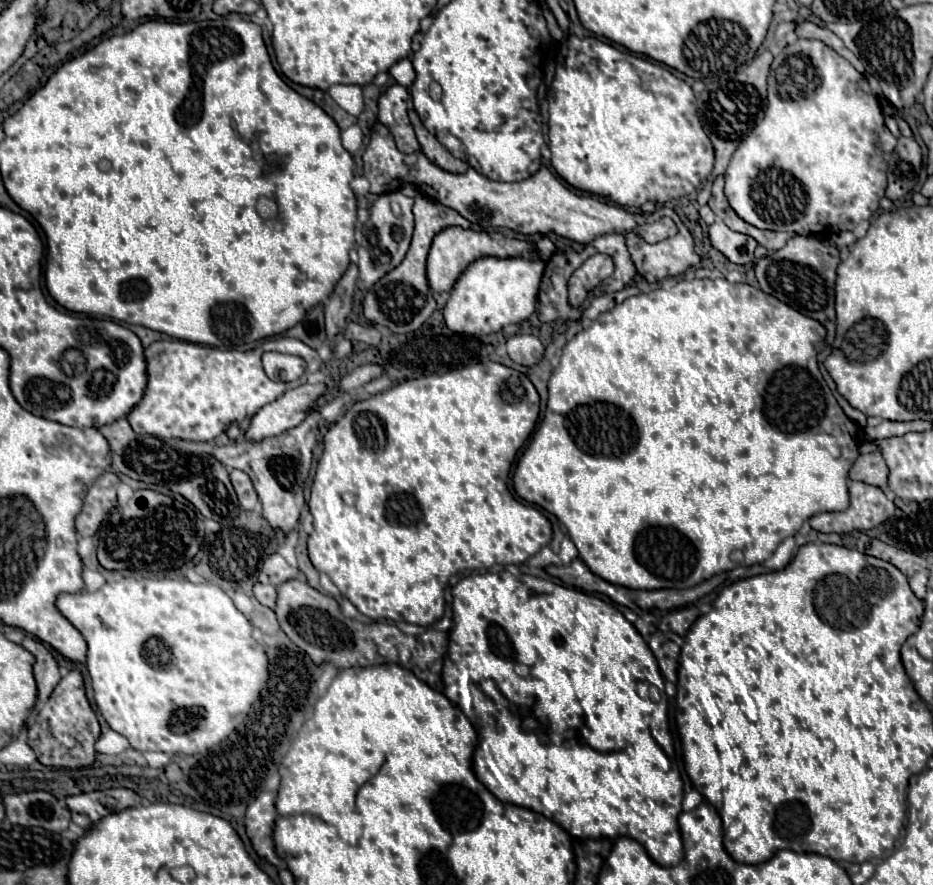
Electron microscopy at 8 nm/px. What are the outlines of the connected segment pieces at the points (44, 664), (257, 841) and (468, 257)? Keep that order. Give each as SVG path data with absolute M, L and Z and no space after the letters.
M30 635L22 641L22 647L28 649L36 657L34 675L36 675L36 683L38 683L38 699L46 701L50 697L50 693L54 691L54 685L58 685L58 681L60 681L58 663L52 657L52 653L46 649L46 645L42 645L42 641L38 641Z
M276 791L260 793L246 811L246 833L256 853L268 859L272 865L280 865L280 857L274 849L274 821L276 821Z
M462 227L444 229L442 233L438 233L438 237L434 237L430 257L428 257L428 281L430 281L430 287L436 293L450 291L454 287L454 283L458 281L458 277L462 275L462 271L470 263L474 263L476 259L480 259L480 257L508 259L508 257L520 257L524 251L536 251L542 261L548 261L554 255L556 247L546 237L532 243L532 241L522 241L522 239L514 239L514 237L504 239L504 235L500 231L472 231L472 229L462 229Z

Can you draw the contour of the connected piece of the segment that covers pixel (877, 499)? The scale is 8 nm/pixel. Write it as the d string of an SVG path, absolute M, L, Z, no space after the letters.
M850 481L850 507L840 513L818 513L810 519L812 529L822 533L850 533L878 527L894 515L894 501L880 487Z

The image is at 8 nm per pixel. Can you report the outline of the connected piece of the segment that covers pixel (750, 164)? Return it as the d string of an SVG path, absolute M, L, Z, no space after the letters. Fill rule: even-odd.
M798 39L774 59L768 77L766 115L736 149L726 169L724 189L730 207L758 229L796 231L800 235L852 231L860 221L872 217L887 186L888 163L878 147L880 123L880 105L864 75L822 41ZM770 169L782 169L790 175L768 175Z

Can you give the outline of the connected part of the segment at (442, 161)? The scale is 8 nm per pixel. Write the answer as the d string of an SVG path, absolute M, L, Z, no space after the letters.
M414 109L408 111L408 117L410 117L410 123L412 123L414 131L416 131L416 137L418 137L418 143L420 143L420 147L422 147L422 153L424 153L436 167L440 167L440 169L444 169L444 171L448 171L448 173L466 173L466 171L468 171L468 165L466 165L464 161L452 157L452 155L438 143L438 139L436 139L432 133L426 131L426 127L422 125L422 121L418 119L418 115L416 115Z

